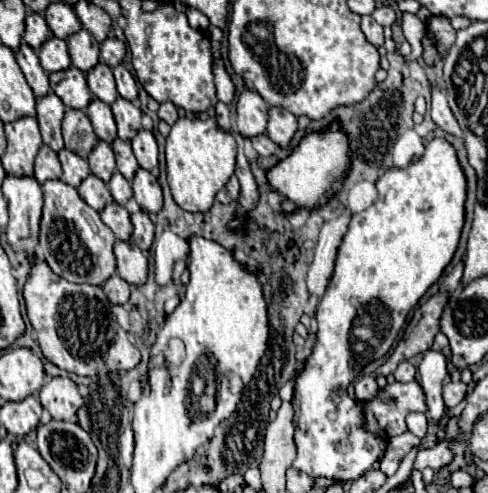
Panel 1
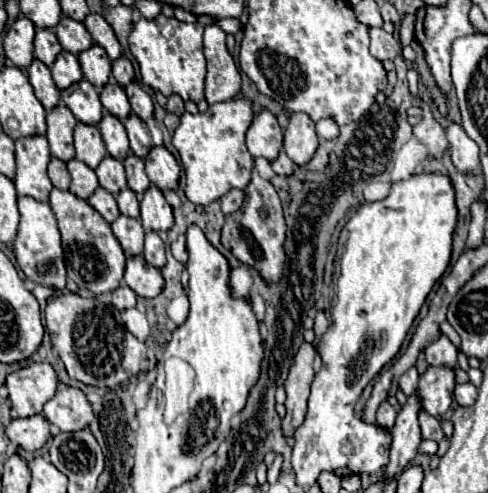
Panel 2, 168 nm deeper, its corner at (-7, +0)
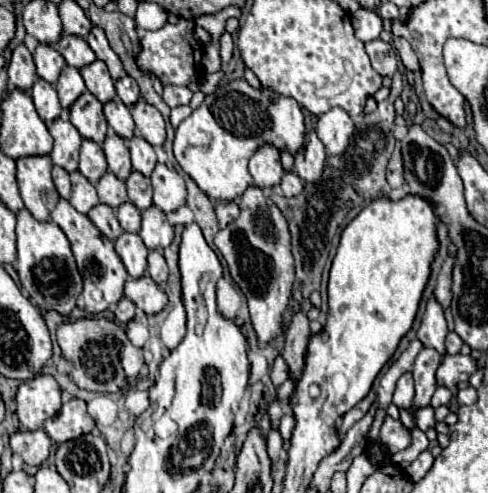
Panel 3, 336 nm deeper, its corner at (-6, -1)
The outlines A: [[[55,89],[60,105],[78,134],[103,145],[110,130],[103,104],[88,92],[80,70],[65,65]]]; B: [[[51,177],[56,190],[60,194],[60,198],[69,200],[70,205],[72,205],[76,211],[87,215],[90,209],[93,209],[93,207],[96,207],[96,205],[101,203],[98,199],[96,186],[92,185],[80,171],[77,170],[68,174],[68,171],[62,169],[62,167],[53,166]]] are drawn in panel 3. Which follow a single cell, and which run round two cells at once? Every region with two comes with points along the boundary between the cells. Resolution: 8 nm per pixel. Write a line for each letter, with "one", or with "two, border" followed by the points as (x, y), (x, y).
A: two, border (87, 90), (75, 101), (64, 111)
B: two, border (70, 174), (71, 195), (69, 200)

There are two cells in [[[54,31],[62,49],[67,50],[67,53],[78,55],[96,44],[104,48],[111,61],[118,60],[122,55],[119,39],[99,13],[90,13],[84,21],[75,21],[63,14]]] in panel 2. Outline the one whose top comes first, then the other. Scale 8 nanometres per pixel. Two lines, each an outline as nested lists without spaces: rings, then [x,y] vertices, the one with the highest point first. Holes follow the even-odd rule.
[[[90,13],[85,17],[83,25],[87,28],[88,33],[91,33],[92,42],[104,48],[111,61],[120,58],[122,55],[121,43],[103,15]]]
[[[64,14],[54,31],[62,49],[67,50],[67,53],[78,55],[94,44],[83,21],[75,21]]]

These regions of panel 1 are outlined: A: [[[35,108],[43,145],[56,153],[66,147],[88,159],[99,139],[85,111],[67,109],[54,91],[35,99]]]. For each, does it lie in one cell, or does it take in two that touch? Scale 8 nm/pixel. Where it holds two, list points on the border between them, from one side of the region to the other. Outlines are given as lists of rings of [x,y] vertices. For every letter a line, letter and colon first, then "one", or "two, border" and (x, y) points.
A: two, border (66, 108), (60, 124), (60, 132), (65, 146)

